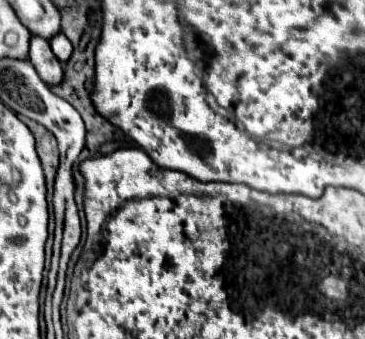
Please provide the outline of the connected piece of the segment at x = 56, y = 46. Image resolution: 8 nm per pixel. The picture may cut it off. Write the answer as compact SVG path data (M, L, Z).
M59 32L57 36L53 36L51 48L53 48L53 54L59 58L59 62L63 62L63 64L69 60L69 56L73 52L73 46L71 46L69 38L63 32Z

